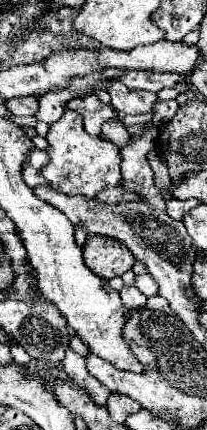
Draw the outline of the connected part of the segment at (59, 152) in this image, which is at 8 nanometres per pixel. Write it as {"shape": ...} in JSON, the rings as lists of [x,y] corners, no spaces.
{"shape":[[[64,107],[64,115],[50,127],[46,139],[50,143],[50,163],[42,169],[42,175],[52,183],[56,191],[66,195],[94,197],[106,185],[118,185],[122,181],[120,149],[114,143],[102,141],[100,137],[86,135],[82,117],[76,111],[66,111]]]}

